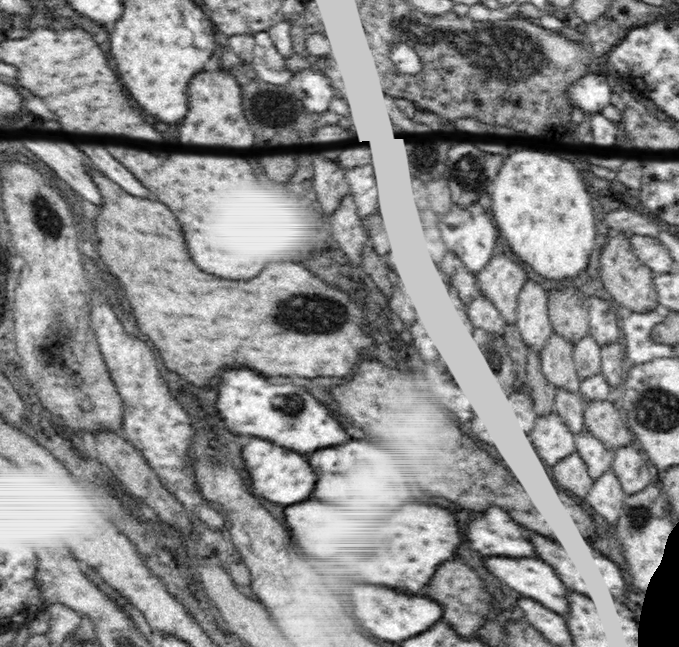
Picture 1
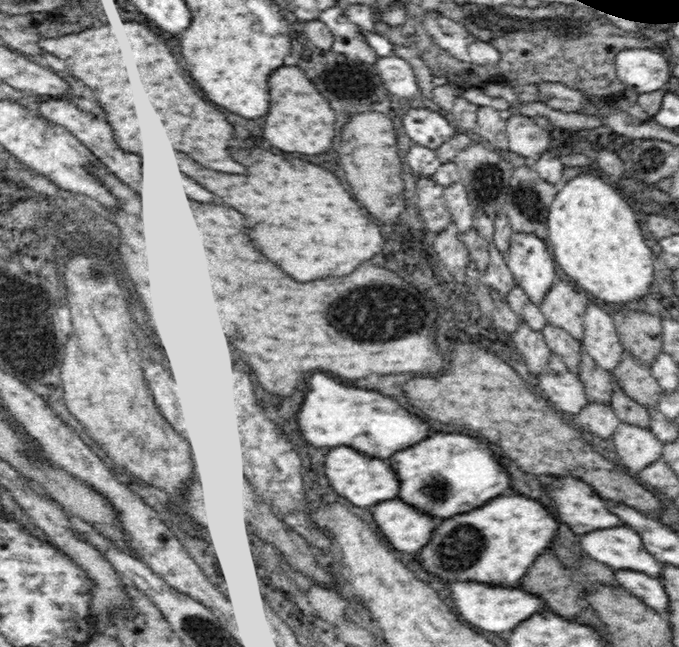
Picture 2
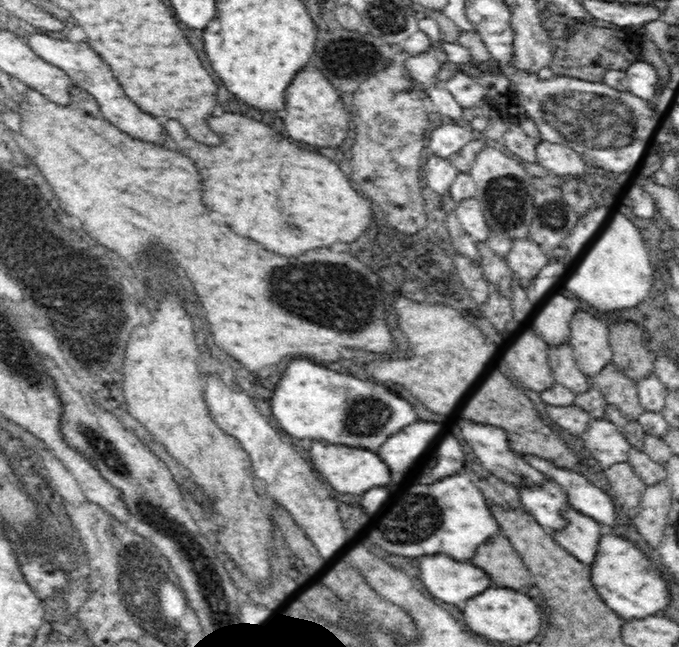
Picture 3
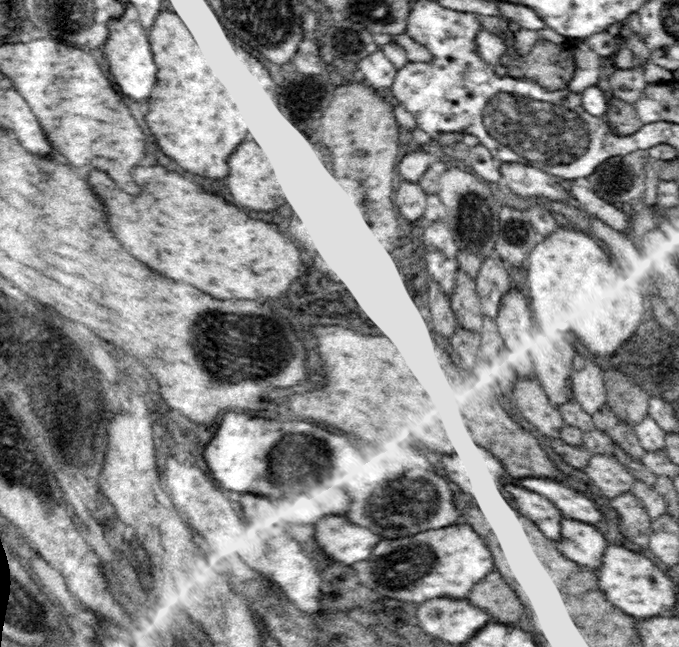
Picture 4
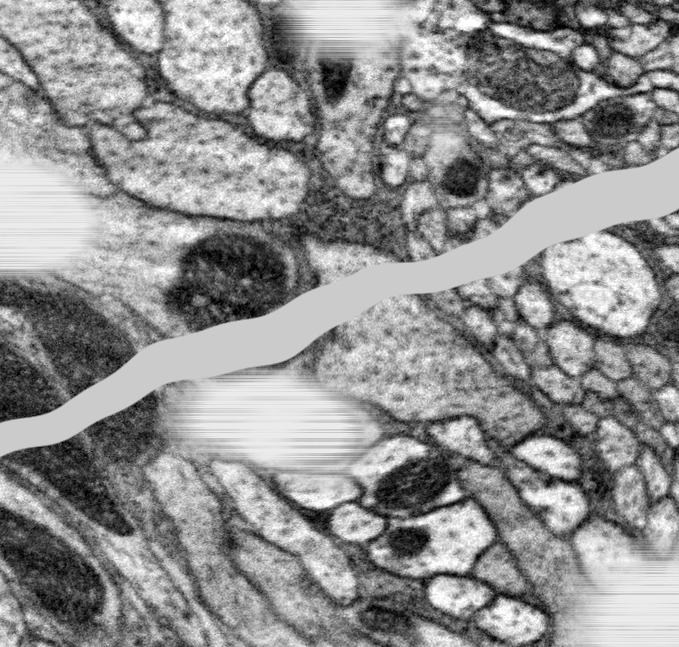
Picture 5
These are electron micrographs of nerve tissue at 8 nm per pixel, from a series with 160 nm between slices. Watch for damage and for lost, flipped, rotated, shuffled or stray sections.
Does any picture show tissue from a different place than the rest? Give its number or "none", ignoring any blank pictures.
none

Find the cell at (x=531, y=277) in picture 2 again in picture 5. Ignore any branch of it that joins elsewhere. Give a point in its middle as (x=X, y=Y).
(x=536, y=307)

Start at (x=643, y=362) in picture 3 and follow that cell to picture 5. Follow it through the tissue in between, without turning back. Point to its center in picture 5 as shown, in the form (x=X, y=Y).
(x=652, y=369)

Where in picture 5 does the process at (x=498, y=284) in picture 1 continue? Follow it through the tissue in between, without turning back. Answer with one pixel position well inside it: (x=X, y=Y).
(x=571, y=347)

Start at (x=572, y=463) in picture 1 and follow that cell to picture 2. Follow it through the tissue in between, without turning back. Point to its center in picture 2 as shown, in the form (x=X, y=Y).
(x=657, y=476)

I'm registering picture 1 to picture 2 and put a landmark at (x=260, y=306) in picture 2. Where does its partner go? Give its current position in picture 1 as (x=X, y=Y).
(x=155, y=291)

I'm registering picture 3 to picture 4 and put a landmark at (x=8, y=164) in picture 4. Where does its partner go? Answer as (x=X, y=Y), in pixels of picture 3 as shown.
(x=68, y=112)

